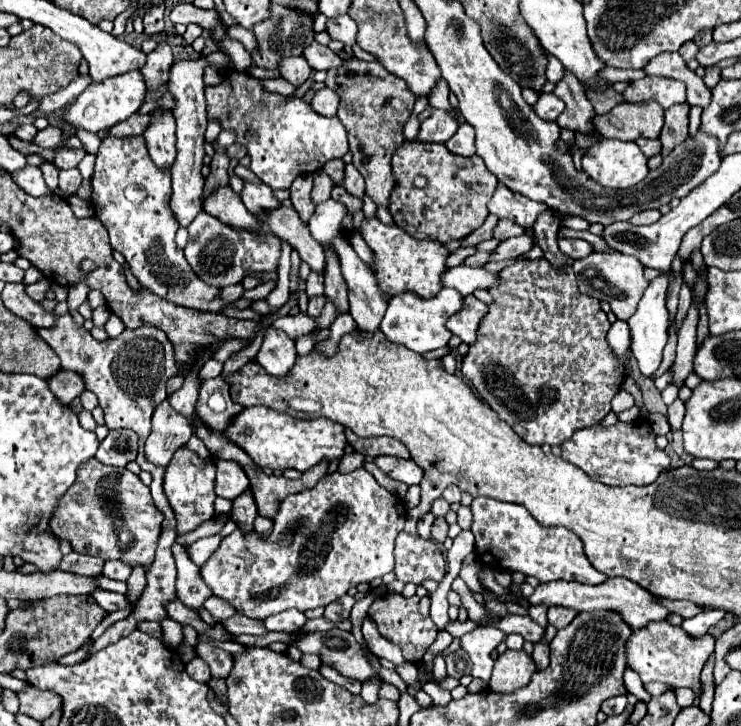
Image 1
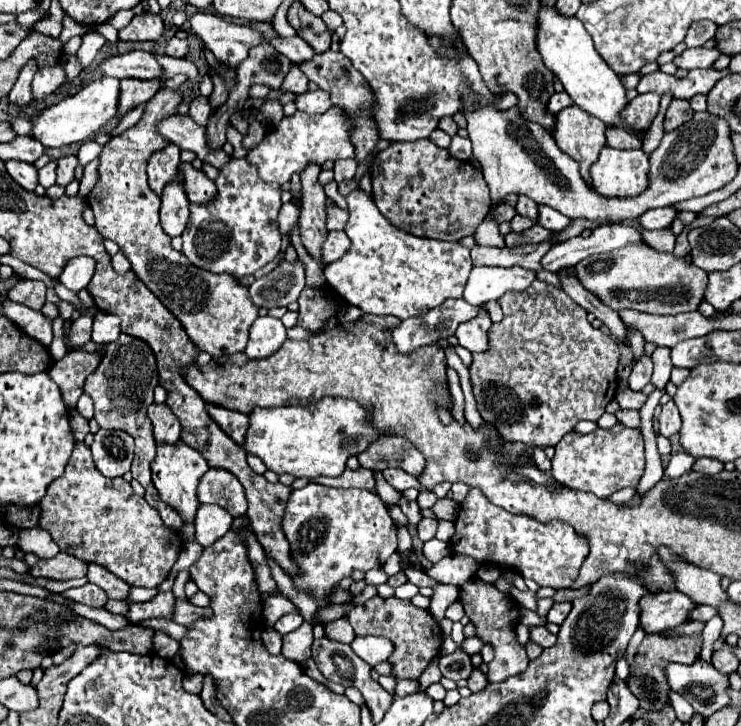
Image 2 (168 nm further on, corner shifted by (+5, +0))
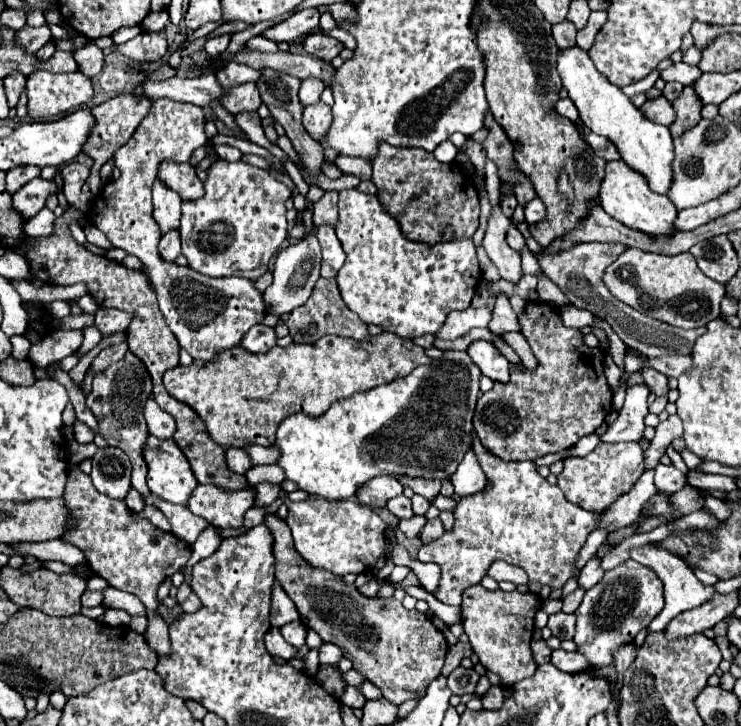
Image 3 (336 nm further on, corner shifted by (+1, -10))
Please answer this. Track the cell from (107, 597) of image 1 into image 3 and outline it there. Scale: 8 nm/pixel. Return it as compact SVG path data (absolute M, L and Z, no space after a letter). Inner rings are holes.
M86 590L82 594L82 606L88 606L88 608L94 608L94 606L100 606L102 604L102 592L92 592L92 590Z

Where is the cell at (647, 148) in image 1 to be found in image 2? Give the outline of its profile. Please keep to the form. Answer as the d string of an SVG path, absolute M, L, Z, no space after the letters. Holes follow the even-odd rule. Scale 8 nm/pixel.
M608 128L606 144L612 148L642 148L642 140L622 128Z

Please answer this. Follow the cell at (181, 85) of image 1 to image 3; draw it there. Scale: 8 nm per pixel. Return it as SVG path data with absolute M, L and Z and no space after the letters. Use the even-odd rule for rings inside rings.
M172 230L160 238L158 252L160 252L162 260L166 260L166 262L174 262L180 256L180 234L178 234L178 230Z

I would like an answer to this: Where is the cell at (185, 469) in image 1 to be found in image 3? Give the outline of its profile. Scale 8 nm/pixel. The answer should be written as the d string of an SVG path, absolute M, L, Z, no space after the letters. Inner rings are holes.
M148 436L144 448L144 460L148 466L148 488L152 494L166 502L186 504L192 490L198 486L190 464L174 440L158 440Z

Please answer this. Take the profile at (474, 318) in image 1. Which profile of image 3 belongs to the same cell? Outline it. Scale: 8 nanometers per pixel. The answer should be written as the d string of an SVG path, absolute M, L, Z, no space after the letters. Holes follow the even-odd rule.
M476 340L470 344L468 354L472 356L474 364L482 370L482 374L488 376L490 380L502 382L502 384L506 384L506 380L510 380L510 362L500 354L500 350L494 344Z

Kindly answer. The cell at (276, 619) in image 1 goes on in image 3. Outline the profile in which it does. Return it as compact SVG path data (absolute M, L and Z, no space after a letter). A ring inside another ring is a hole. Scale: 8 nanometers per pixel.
M300 619L284 625L280 628L280 632L284 636L284 640L296 648L300 648L306 643L307 626Z

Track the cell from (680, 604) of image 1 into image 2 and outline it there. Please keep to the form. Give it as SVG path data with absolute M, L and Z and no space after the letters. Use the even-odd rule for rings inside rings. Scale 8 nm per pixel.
M698 606L694 610L690 610L690 618L692 620L700 620L700 622L708 622L712 616L714 616L714 608L712 606Z

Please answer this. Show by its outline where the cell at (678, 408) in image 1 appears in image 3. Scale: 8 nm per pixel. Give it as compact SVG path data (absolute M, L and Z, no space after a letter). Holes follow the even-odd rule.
M676 414L670 416L666 422L660 422L660 426L656 428L656 436L650 442L650 448L644 452L644 468L646 470L654 470L658 466L668 444L674 438L678 438L680 432L682 432L682 420Z

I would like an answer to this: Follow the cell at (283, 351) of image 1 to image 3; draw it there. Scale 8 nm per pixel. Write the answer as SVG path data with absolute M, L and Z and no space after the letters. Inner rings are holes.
M258 324L254 328L250 328L250 332L246 332L246 336L242 336L240 342L242 348L246 348L252 354L264 354L270 348L276 346L276 334L274 328L268 328L264 324Z

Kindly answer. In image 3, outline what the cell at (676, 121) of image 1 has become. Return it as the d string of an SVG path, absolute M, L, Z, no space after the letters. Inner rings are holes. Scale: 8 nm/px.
M684 86L682 94L672 102L674 110L676 110L676 122L670 126L672 136L680 136L684 130L692 128L694 124L700 122L700 110L702 110L702 102L698 100L698 94L694 92L694 86Z

